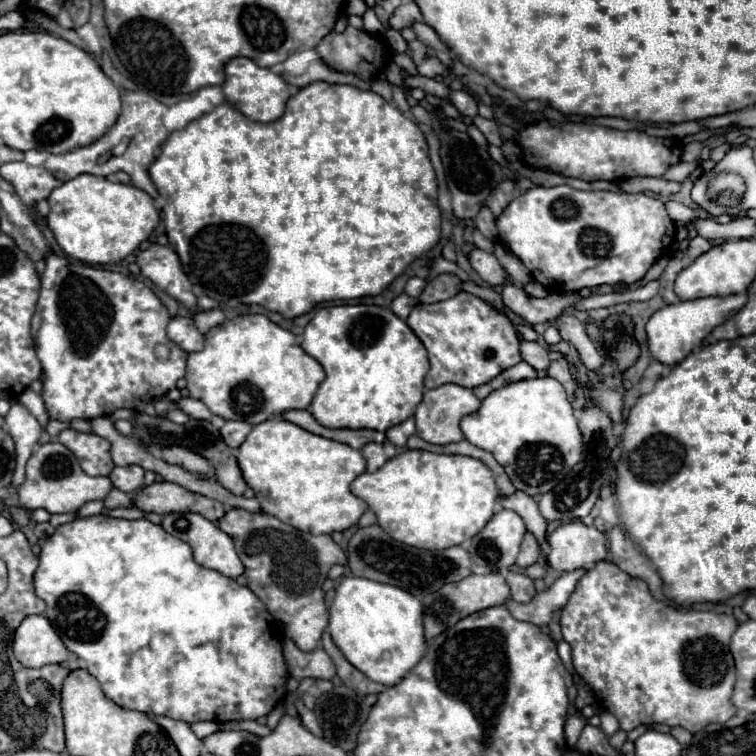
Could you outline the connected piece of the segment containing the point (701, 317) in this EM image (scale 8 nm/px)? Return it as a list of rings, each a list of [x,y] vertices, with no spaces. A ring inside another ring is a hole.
[[[740,293],[740,295],[726,295],[726,297],[702,297],[692,301],[678,301],[662,307],[646,323],[650,353],[654,355],[654,359],[662,363],[668,363],[668,365],[680,363],[686,355],[692,353],[694,347],[702,345],[702,341],[714,327],[722,325],[732,315],[736,315],[736,311],[744,307],[744,299],[748,299],[748,295]]]

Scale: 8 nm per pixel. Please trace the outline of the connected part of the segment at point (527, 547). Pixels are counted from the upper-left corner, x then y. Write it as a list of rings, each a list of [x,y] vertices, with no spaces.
[[[526,533],[524,541],[522,541],[522,547],[520,547],[520,555],[518,555],[516,565],[522,567],[522,569],[526,569],[526,567],[534,565],[536,561],[538,561],[538,543],[532,537],[532,533]]]

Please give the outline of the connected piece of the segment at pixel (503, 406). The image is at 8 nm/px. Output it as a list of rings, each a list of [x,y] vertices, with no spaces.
[[[552,377],[524,379],[524,381],[516,381],[492,391],[482,401],[476,413],[470,413],[462,419],[460,427],[464,437],[472,445],[484,451],[490,451],[494,459],[506,469],[508,477],[512,479],[512,485],[530,497],[548,493],[556,483],[560,483],[568,475],[568,471],[572,471],[572,467],[580,461],[580,455],[582,455],[582,435],[578,431],[574,409],[568,401],[564,387]]]

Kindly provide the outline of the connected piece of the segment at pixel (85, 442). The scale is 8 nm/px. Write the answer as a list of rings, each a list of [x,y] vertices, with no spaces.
[[[66,429],[58,435],[58,441],[64,443],[76,455],[76,459],[80,459],[80,467],[88,475],[108,475],[114,469],[110,443],[104,437]]]

